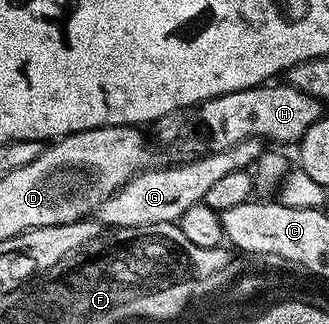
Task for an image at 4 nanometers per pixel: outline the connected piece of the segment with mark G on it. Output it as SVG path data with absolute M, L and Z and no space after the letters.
M249 139L232 145L232 149L227 151L213 151L210 155L201 155L198 159L175 162L175 167L140 171L98 207L97 222L106 229L178 223L182 215L192 209L192 205L205 200L208 189L212 189L212 185L219 183L227 173L253 168L263 150L263 140Z

